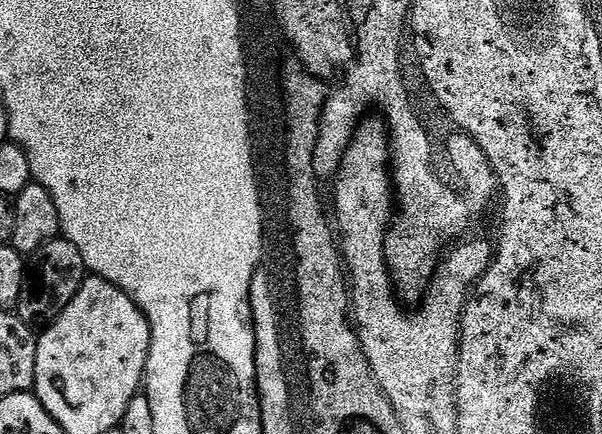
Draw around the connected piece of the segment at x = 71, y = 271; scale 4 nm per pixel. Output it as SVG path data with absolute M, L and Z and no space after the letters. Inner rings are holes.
M51 239L27 260L27 282L30 284L30 291L36 295L25 293L21 296L18 304L20 319L26 321L26 325L33 329L49 327L63 313L66 305L70 305L70 301L84 284L85 278L86 268L82 261L82 253L74 249L69 239Z

